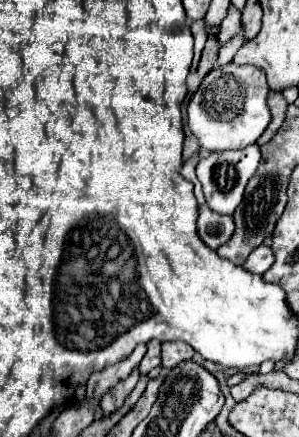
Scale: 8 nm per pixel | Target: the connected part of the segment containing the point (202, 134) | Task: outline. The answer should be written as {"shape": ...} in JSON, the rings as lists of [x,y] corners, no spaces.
{"shape":[[[228,63],[226,67],[210,71],[200,89],[194,93],[188,105],[188,127],[198,137],[200,147],[208,153],[212,149],[242,149],[258,141],[268,123],[272,121],[268,109],[268,85],[260,69],[240,67]]]}

